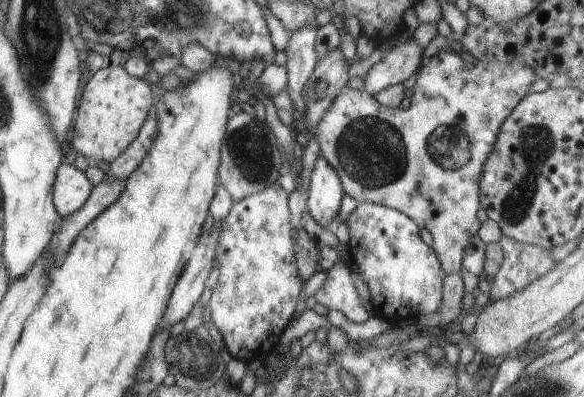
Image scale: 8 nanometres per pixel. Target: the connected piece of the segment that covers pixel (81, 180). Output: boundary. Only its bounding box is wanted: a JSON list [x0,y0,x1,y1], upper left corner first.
[53,165,92,217]

